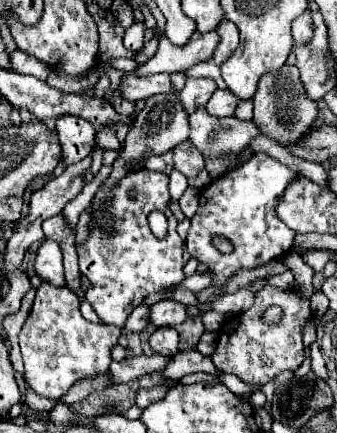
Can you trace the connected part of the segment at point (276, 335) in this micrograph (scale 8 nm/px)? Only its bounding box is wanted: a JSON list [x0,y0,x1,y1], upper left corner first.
[211,285,313,385]

